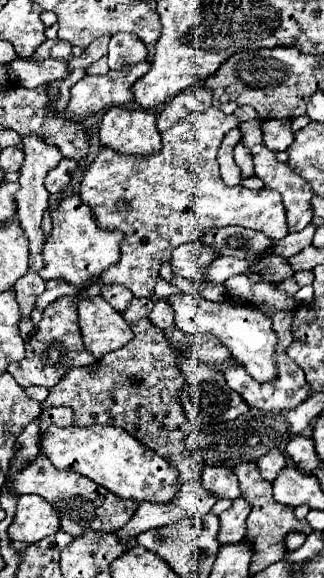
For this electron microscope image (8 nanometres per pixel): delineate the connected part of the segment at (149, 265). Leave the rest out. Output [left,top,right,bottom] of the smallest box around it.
[81,106,287,298]

